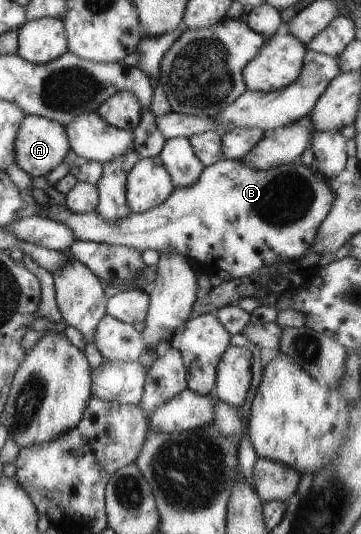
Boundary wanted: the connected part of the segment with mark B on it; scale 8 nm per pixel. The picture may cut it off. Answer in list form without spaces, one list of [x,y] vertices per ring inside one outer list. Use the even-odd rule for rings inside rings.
[[[222,159],[214,164],[204,167],[197,176],[197,180],[188,186],[174,188],[170,196],[163,200],[159,206],[149,208],[141,213],[129,213],[123,220],[101,220],[97,212],[73,214],[64,204],[55,204],[52,200],[41,207],[38,216],[55,220],[65,224],[73,230],[73,236],[81,241],[94,241],[107,245],[119,245],[133,248],[139,252],[153,249],[157,252],[171,250],[179,256],[193,261],[211,264],[215,260],[225,260],[229,266],[231,279],[251,276],[259,268],[292,262],[303,256],[311,248],[319,224],[329,213],[335,198],[335,191],[331,182],[325,176],[311,172],[307,166],[300,163],[281,164],[268,170],[257,170],[249,164],[243,164],[240,159]]]

